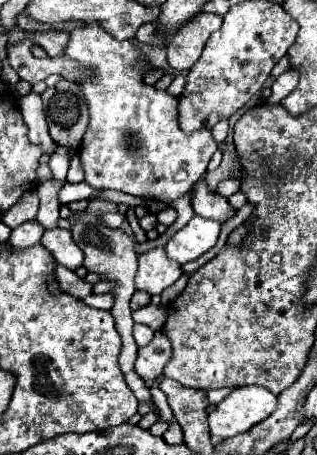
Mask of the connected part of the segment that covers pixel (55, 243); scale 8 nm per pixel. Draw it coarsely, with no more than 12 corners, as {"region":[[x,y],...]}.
{"region":[[44,230],[42,246],[66,268],[82,266],[68,230]]}

